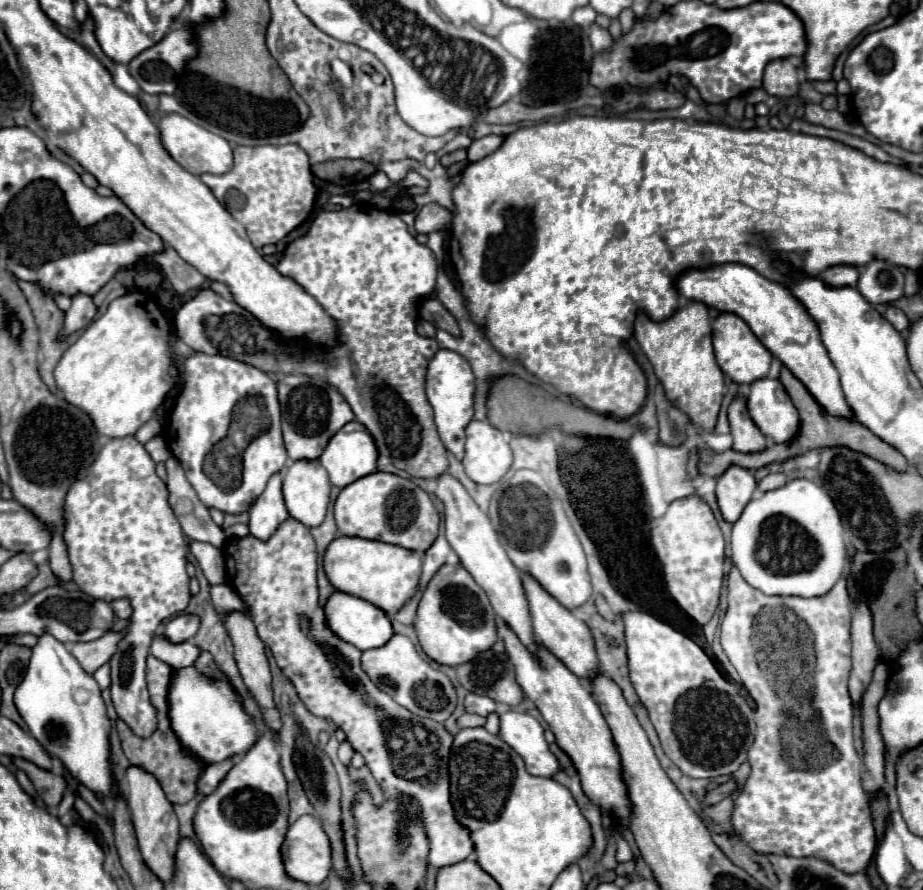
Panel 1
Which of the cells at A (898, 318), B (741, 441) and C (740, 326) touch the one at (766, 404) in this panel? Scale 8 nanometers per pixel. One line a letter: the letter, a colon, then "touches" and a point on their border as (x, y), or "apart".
A: apart
B: touches (755, 423)
C: touches (758, 379)

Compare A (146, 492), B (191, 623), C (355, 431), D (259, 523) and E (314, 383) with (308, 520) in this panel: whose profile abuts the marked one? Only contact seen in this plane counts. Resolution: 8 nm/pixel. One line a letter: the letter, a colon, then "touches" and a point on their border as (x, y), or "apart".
A: apart
B: apart
C: touches (327, 472)
D: touches (283, 496)
E: touches (303, 459)

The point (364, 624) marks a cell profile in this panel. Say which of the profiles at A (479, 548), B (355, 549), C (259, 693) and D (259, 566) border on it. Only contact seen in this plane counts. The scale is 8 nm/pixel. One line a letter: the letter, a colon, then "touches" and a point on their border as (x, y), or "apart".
A: apart
B: touches (364, 599)
C: apart
D: touches (337, 635)

